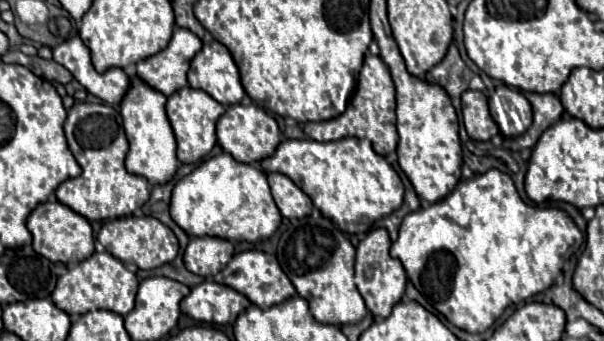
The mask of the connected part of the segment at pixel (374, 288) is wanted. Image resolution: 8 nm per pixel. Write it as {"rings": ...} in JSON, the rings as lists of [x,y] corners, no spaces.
{"rings":[[[373,229],[371,233],[367,233],[367,237],[357,247],[355,283],[357,283],[357,289],[359,289],[367,309],[375,317],[387,317],[391,313],[393,305],[399,303],[399,299],[403,297],[405,285],[407,285],[407,273],[405,273],[401,261],[393,259],[389,255],[389,247],[391,247],[391,239],[389,239],[387,229]]]}

